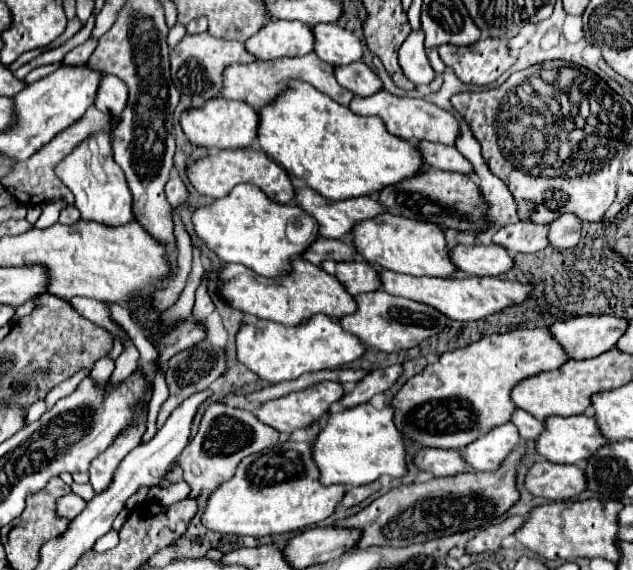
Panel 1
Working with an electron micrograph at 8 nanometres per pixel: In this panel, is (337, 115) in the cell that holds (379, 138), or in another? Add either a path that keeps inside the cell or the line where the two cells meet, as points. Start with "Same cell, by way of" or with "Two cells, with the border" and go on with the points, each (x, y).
Same cell, by way of (357, 132)

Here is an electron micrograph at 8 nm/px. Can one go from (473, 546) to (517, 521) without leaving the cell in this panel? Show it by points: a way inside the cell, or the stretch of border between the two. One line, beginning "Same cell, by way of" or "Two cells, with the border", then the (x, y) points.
Same cell, by way of (478, 540)

